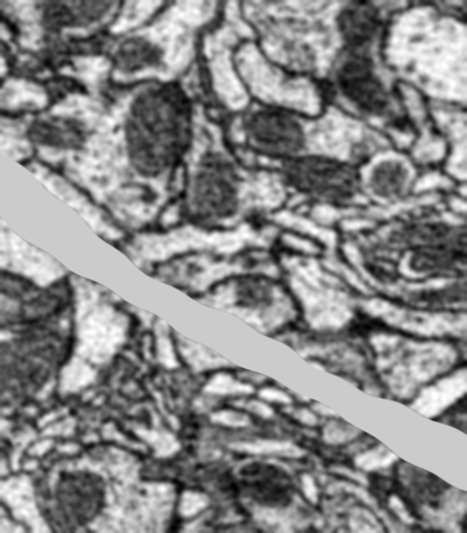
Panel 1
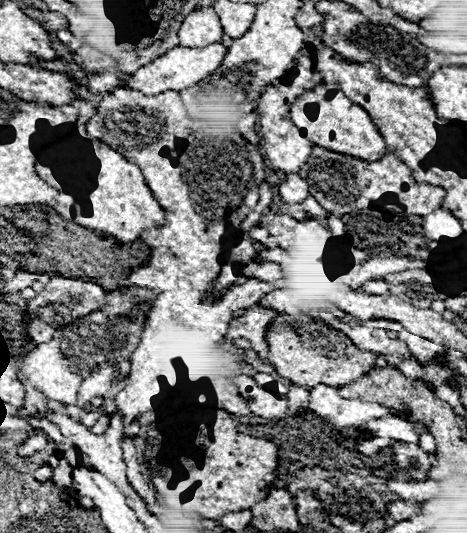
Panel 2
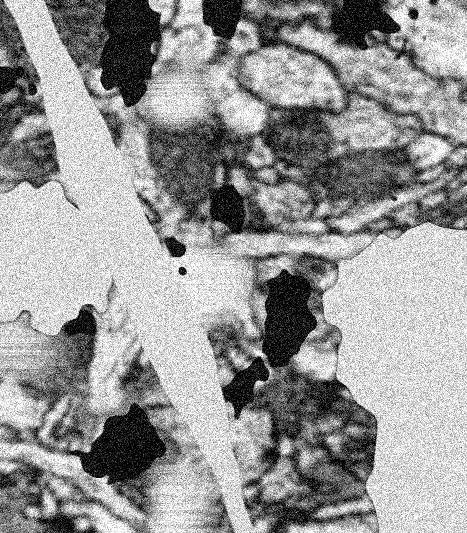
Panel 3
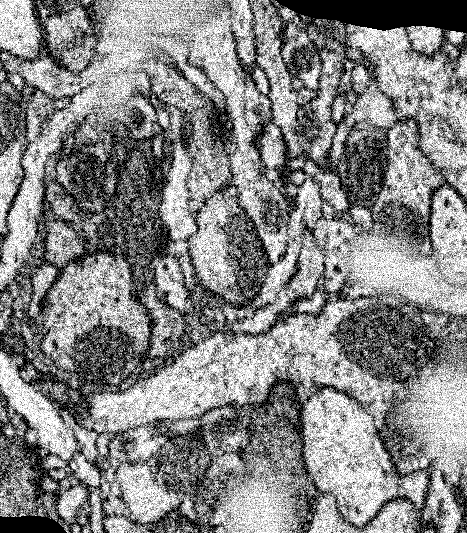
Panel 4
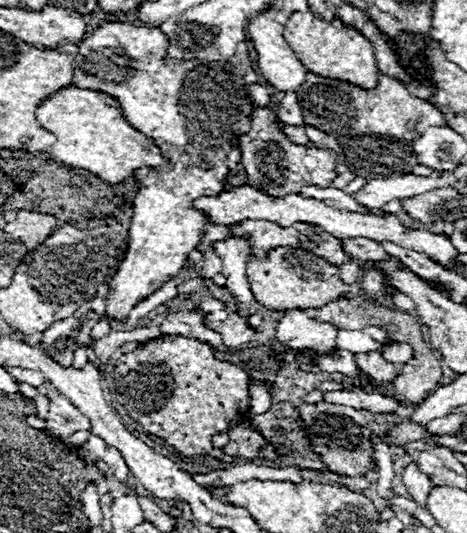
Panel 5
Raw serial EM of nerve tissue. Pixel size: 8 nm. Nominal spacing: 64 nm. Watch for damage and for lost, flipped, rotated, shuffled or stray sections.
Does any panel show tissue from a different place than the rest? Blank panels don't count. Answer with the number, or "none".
none

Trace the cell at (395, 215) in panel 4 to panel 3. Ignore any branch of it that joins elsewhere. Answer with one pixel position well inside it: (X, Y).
(311, 138)

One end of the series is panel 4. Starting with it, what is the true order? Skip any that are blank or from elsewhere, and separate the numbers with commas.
4, 2, 3, 5, 1

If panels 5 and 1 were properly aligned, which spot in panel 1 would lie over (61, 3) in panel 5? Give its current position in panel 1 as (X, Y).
(20, 72)

